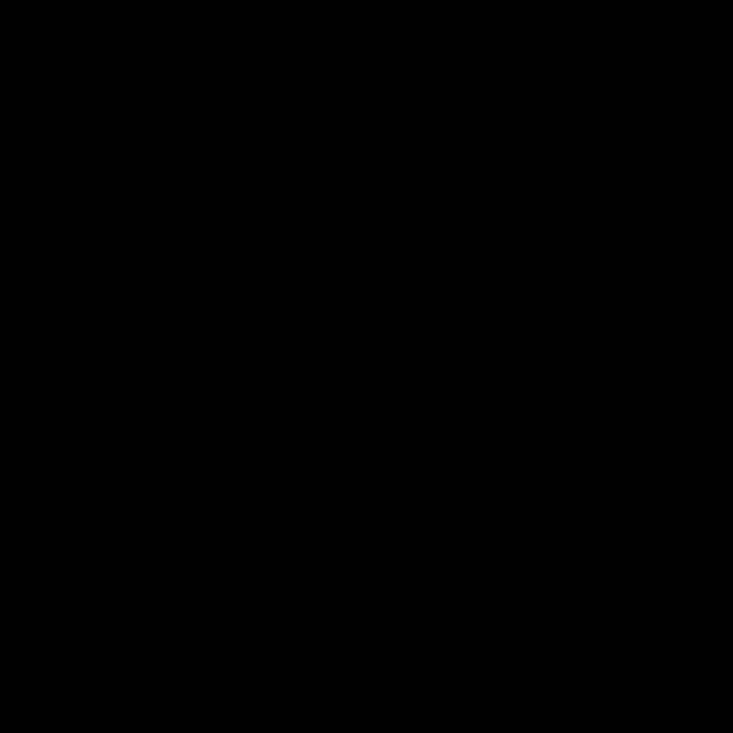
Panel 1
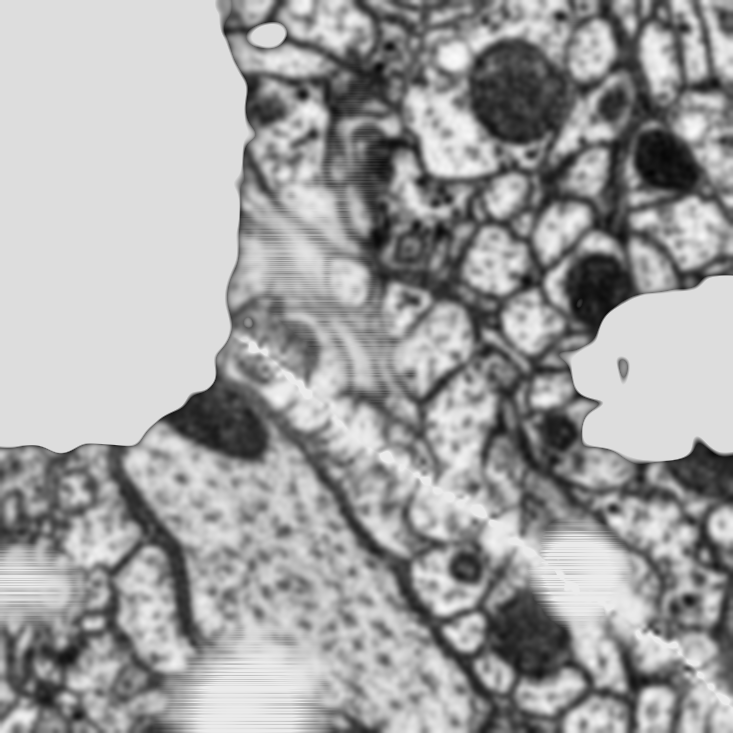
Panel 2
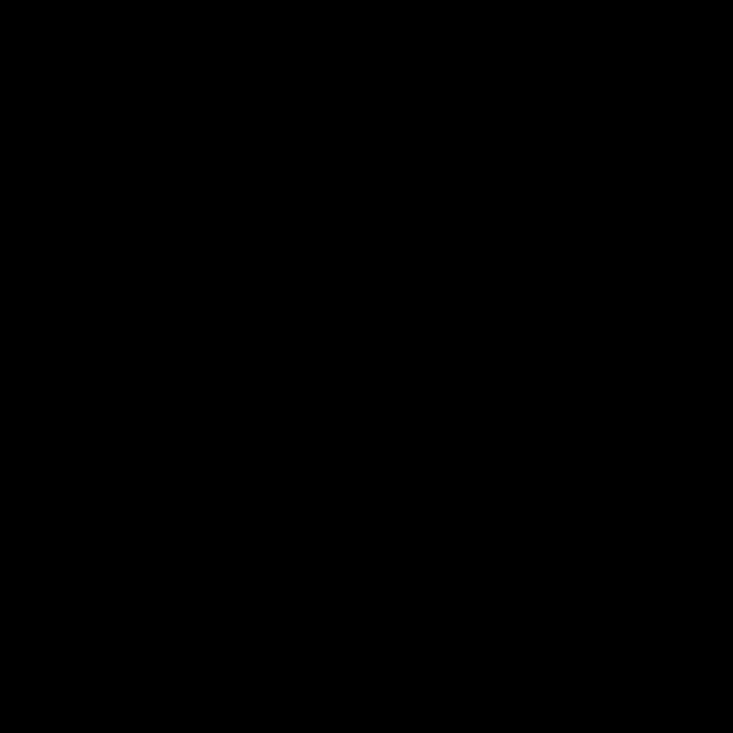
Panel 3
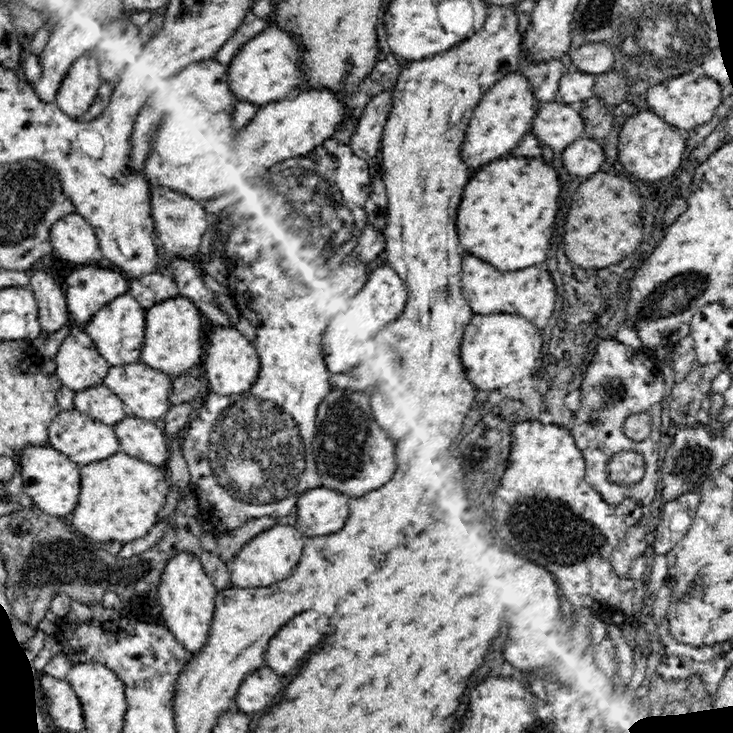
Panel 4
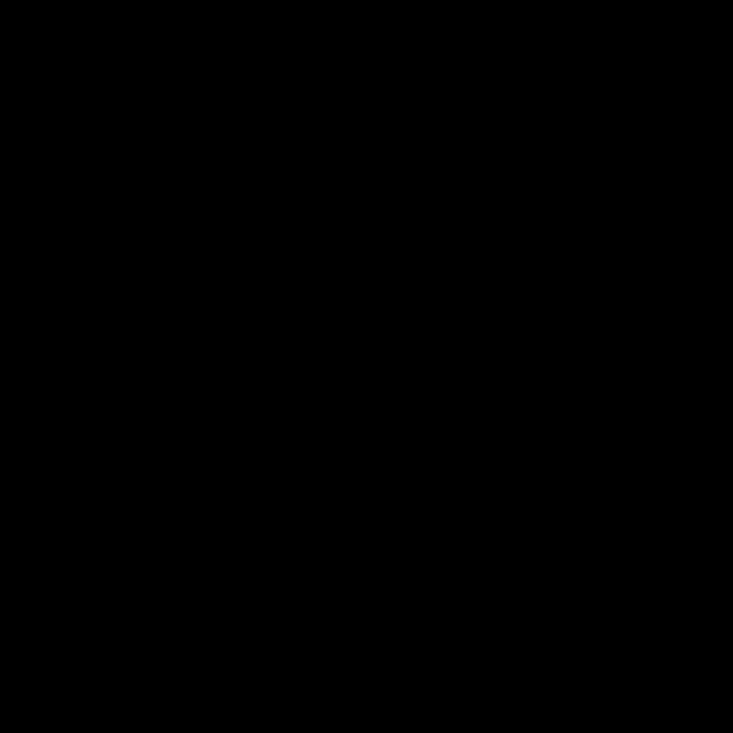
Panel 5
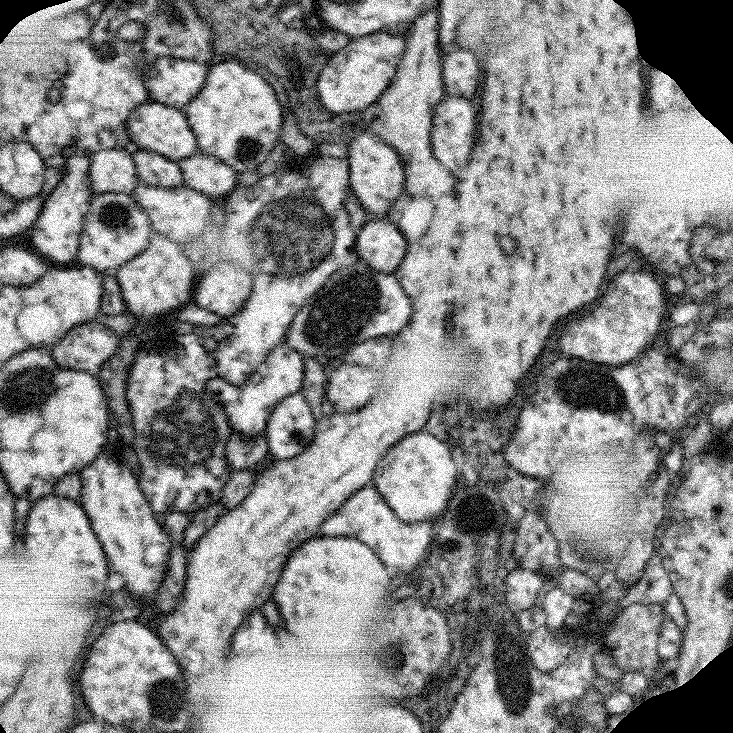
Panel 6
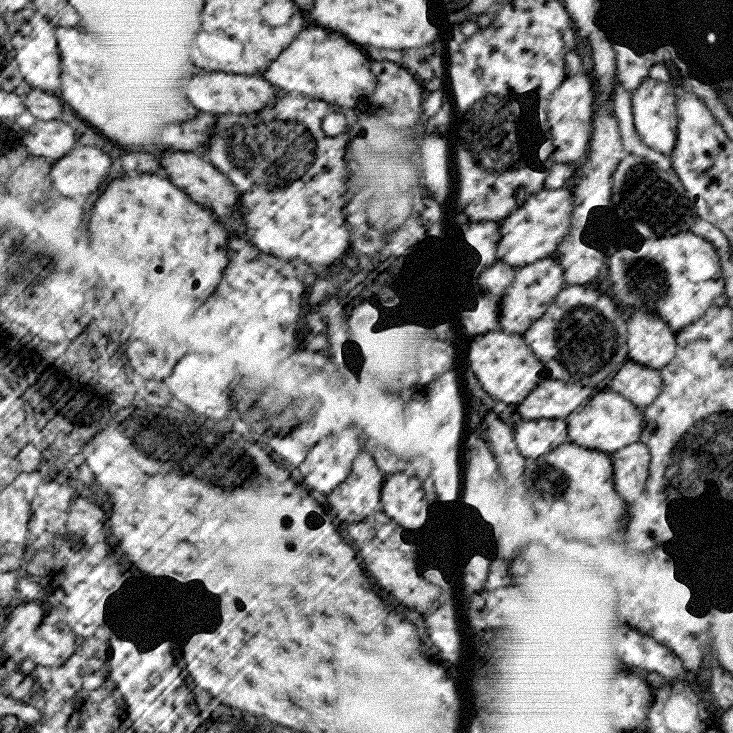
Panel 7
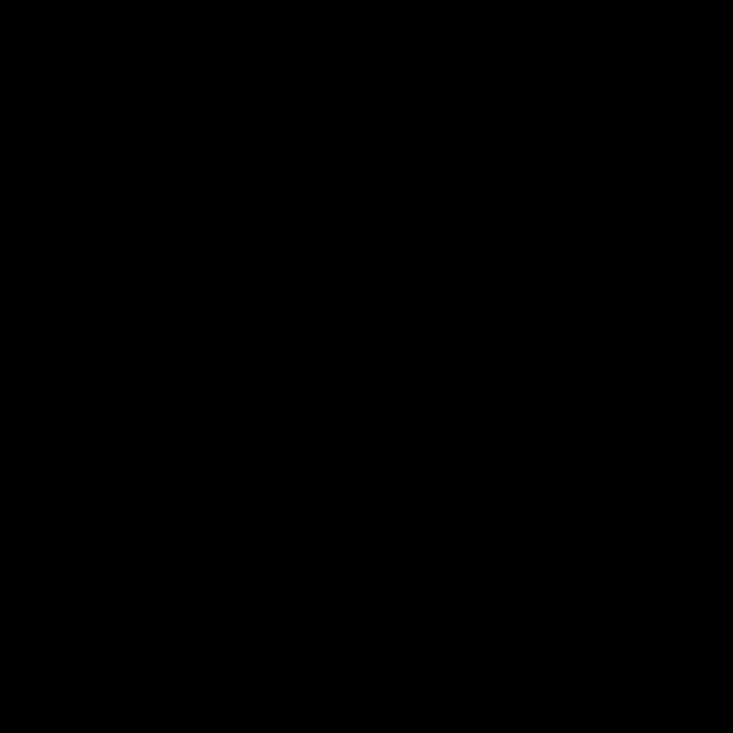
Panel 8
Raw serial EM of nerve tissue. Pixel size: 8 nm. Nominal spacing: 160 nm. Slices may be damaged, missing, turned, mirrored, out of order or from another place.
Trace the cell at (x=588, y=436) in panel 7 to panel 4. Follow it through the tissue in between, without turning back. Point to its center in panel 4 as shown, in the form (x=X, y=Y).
(x=86, y=441)

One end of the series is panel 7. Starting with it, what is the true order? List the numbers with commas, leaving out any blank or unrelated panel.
7, 2, 6, 4

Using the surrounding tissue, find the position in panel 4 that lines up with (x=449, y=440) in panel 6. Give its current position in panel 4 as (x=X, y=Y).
(x=496, y=401)

